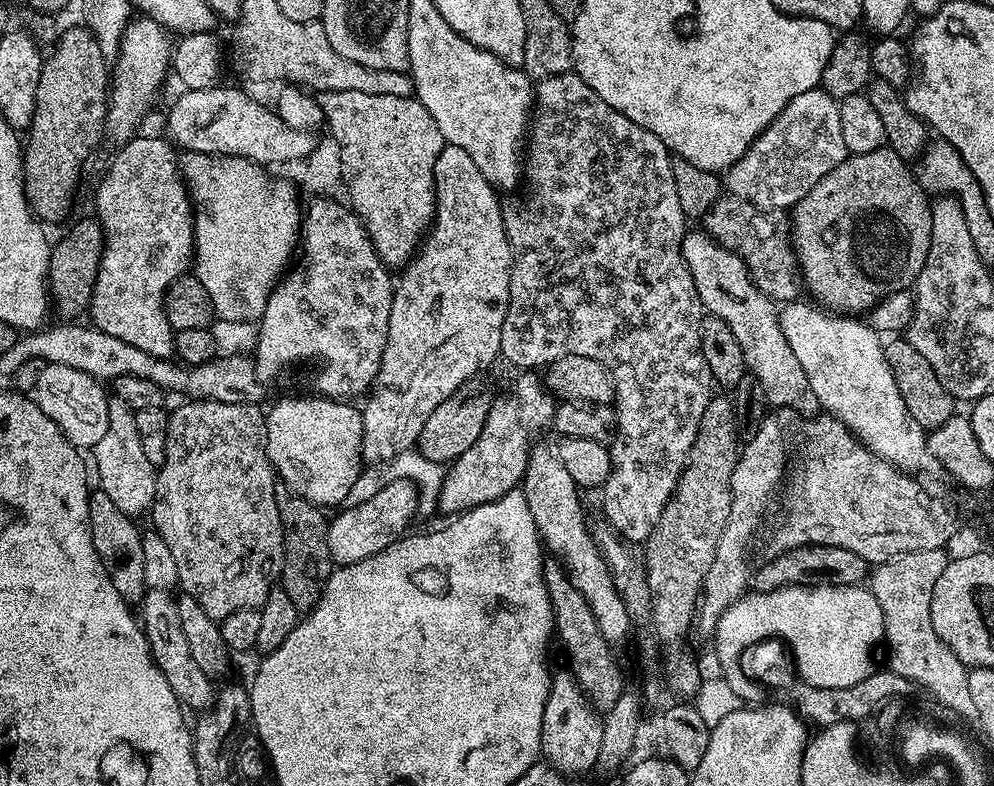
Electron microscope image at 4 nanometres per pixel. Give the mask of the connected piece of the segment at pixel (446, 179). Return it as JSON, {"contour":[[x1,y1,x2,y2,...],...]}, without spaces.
{"contour":[[445,144,438,154,438,162,434,162,434,182,436,213,432,216,432,226,395,281,386,350,376,383,362,404,362,456,367,463,369,460,383,465,398,453,409,451,419,441,422,426,426,426,426,418,434,414,434,406,446,402,458,386,479,373,476,372,479,368,494,363,500,356,502,322,508,319,510,302,512,247,504,229,497,189,482,178,482,170,474,166,470,154,453,144]]}

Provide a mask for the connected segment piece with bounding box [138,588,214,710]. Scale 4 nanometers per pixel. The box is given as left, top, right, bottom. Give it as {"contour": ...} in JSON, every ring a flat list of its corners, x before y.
{"contour":[[148,588,138,605,138,620,152,651,153,662,160,667,162,674,166,674,166,682,170,682,170,690,174,690,181,705,188,710,207,709,214,699,213,681,198,670,198,662,194,662,194,657,190,655,186,634,182,634,182,622,178,622,173,593,167,588]]}

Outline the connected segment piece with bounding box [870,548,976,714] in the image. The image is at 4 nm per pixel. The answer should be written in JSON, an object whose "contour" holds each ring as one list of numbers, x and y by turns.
{"contour":[[944,548,914,550,910,554,895,556,893,560,875,565,870,576,870,590,874,594,874,598,878,598,878,606,882,606,883,643,888,644,887,667,902,678,911,680,913,685,919,686,921,689,935,689,939,696,947,701,947,704,952,704,953,708,960,708,961,712,972,714,976,707,974,698,970,695,969,669,956,657,954,650,950,650,950,646,946,646,946,642,942,642,942,638,938,638,938,634,934,634,934,626,930,622,930,598,934,594,934,582,938,582,942,570,946,570,948,565,950,556,949,553,946,553]]}

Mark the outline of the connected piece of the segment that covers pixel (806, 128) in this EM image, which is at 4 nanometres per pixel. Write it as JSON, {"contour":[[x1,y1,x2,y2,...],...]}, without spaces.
{"contour":[[820,86,798,94,786,106,786,110,782,110,782,114,778,114,778,118,774,118,774,122,770,122,770,126,766,126,764,133,748,147,744,157,727,169,722,180,727,195,737,200,745,200,756,208,765,210,776,210,772,208,791,210,795,208,796,203,818,181,826,178,826,174,830,174,830,170,834,170,834,166,847,160,850,155,846,148,845,139,842,138,839,108,838,100]]}

